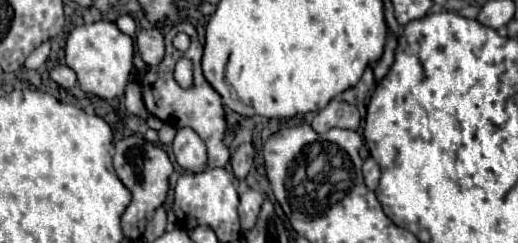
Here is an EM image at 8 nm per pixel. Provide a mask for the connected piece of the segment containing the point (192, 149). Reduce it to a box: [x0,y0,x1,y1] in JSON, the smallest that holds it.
[173,128,207,172]

